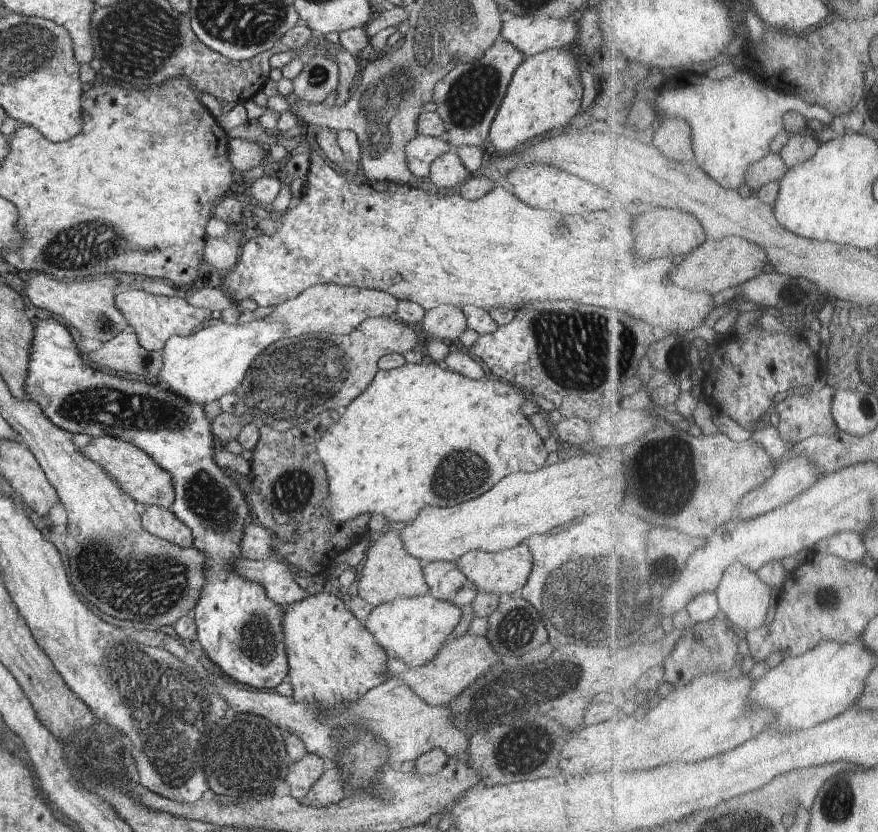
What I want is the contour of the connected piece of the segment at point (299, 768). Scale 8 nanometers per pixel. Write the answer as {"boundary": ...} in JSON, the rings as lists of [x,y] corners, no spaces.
{"boundary":[[[306,753],[298,762],[290,762],[285,781],[290,787],[290,796],[302,800],[316,780],[324,772],[324,759],[316,754]]]}

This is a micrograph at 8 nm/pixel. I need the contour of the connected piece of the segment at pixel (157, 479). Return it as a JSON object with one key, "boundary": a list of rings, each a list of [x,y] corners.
{"boundary":[[[111,436],[92,437],[88,445],[80,450],[82,456],[100,464],[114,478],[114,482],[137,504],[156,505],[166,509],[170,509],[174,504],[175,492],[172,476],[164,468],[160,468],[149,454],[134,444]]]}

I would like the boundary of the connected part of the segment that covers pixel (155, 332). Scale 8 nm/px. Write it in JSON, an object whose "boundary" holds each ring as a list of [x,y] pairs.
{"boundary":[[[131,288],[116,295],[115,302],[118,310],[126,316],[129,329],[136,332],[139,343],[147,351],[162,351],[171,336],[188,336],[200,324],[211,322],[211,311],[191,305],[187,299],[155,295],[142,288]]]}

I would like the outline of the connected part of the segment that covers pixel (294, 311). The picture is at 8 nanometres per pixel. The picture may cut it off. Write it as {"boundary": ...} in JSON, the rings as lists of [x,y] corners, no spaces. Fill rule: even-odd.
{"boundary":[[[316,284],[284,304],[275,306],[266,316],[267,320],[282,322],[287,336],[299,336],[306,332],[326,332],[326,334],[350,334],[367,318],[393,317],[399,301],[390,293],[378,289],[362,289],[338,284]]]}

